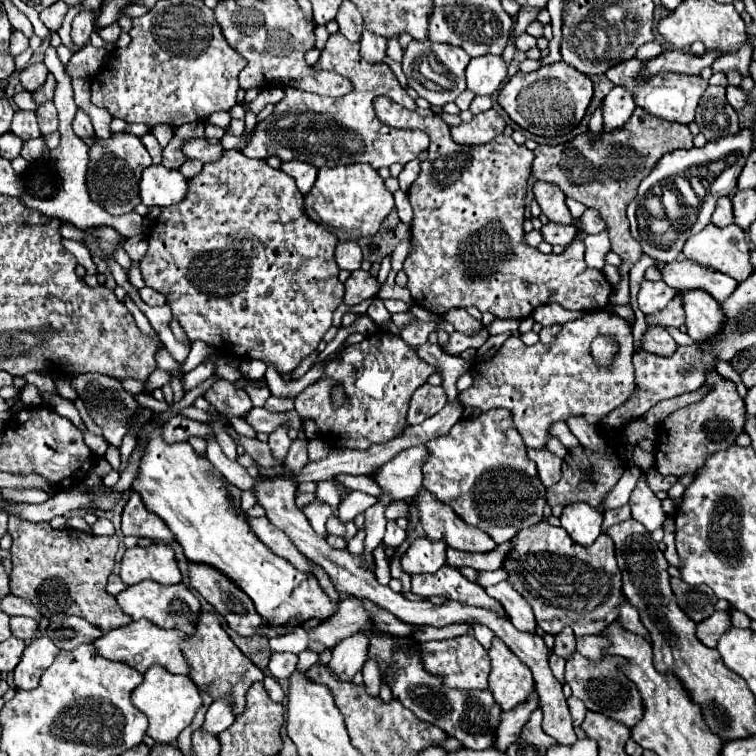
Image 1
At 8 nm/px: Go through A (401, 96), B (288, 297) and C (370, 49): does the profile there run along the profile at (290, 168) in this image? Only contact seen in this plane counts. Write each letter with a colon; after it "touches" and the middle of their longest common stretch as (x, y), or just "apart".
A: touches (301, 161)
B: touches (292, 178)
C: apart

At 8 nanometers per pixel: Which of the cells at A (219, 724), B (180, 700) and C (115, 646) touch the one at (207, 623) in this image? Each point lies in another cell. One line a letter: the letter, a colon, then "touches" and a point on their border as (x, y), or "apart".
A: touches (231, 703)
B: touches (194, 683)
C: touches (185, 656)

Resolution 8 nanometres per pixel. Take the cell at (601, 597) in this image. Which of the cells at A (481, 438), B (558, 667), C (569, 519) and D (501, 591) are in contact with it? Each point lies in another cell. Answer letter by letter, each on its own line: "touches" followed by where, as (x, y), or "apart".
A: touches (525, 528)
B: apart
C: touches (575, 540)
D: touches (525, 599)

